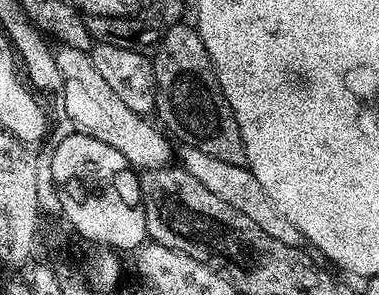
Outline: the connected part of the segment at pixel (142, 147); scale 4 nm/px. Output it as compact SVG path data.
M60 45L58 49L54 51L54 56L63 77L61 97L63 106L67 109L72 124L75 125L72 127L78 133L88 134L101 144L115 148L121 156L125 156L130 166L140 171L156 170L168 165L173 158L170 146L172 143L168 135L154 121L147 122L151 120L133 112L133 108L129 108L113 93L113 88L109 88L109 84L105 84L105 80L97 73L97 68L93 68L88 51L65 45Z

